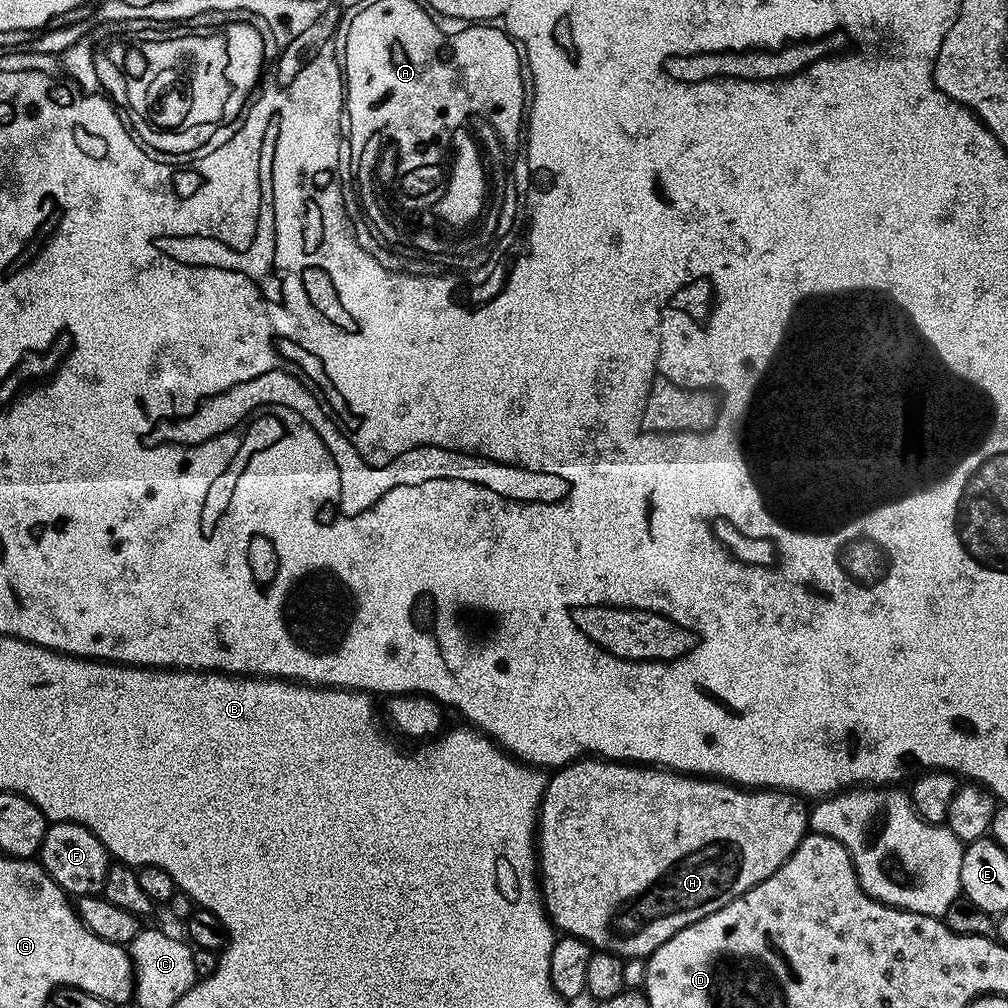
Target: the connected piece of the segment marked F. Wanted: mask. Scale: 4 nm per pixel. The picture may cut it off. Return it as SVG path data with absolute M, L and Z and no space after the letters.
M61 820L49 823L42 838L38 862L69 897L79 898L103 893L106 874L114 860L107 846L89 828L81 824L72 824L69 820Z

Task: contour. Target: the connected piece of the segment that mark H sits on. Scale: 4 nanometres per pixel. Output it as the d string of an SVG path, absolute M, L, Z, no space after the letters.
M581 758L573 760L571 764L565 764L563 768L557 768L547 777L544 785L544 797L540 800L540 815L537 821L537 849L538 849L538 887L541 891L542 903L548 913L548 919L561 932L570 936L576 936L580 940L584 940L593 949L601 952L614 952L621 958L629 958L628 956L641 956L647 958L651 956L654 950L658 950L658 946L662 946L674 934L678 934L678 930L682 930L686 926L698 922L704 916L713 913L722 906L726 906L734 898L742 895L746 890L750 890L756 884L761 884L766 878L770 878L770 874L774 874L786 862L786 858L790 858L790 854L794 854L794 850L800 845L800 841L804 839L810 828L810 812L799 795L793 794L788 790L748 790L752 792L742 792L735 785L726 783L721 780L713 780L710 778L693 777L683 773L675 773L669 769L661 769L654 766L641 766L638 764L629 764L627 762L617 762L615 760L605 760L603 758Z

